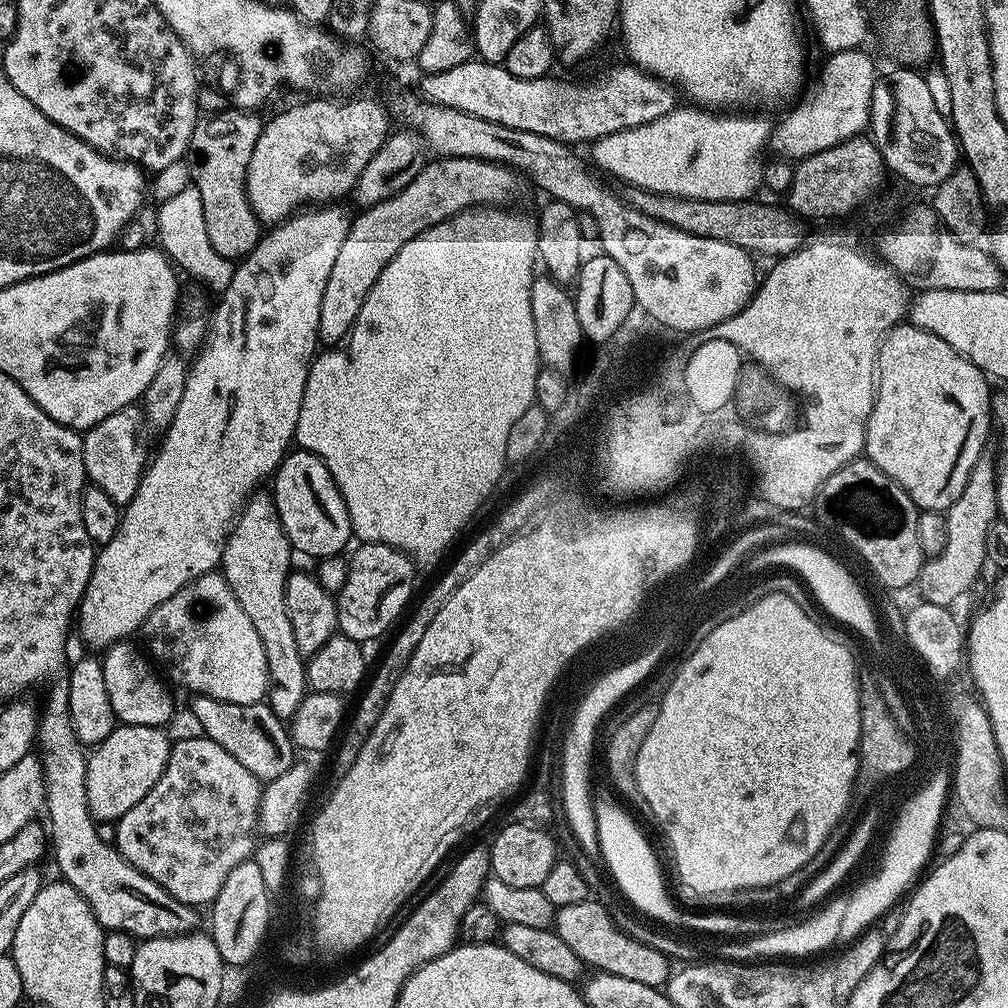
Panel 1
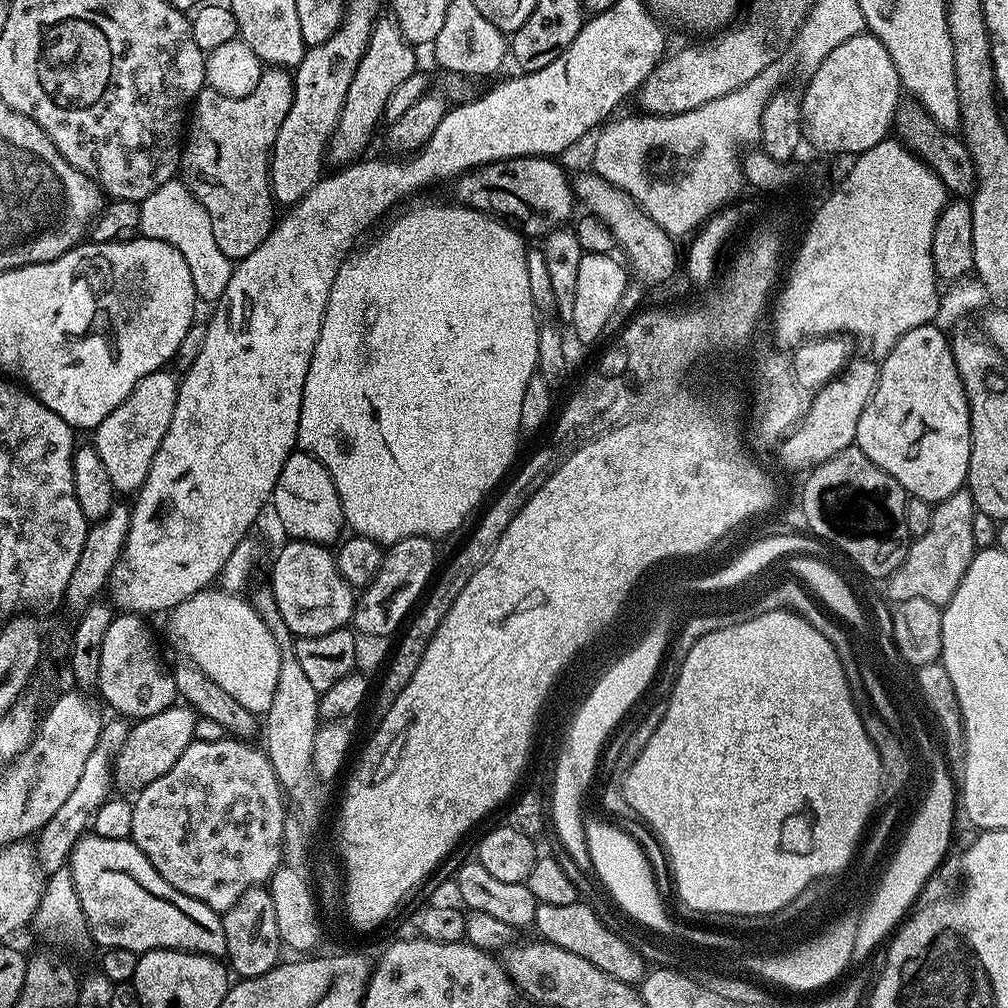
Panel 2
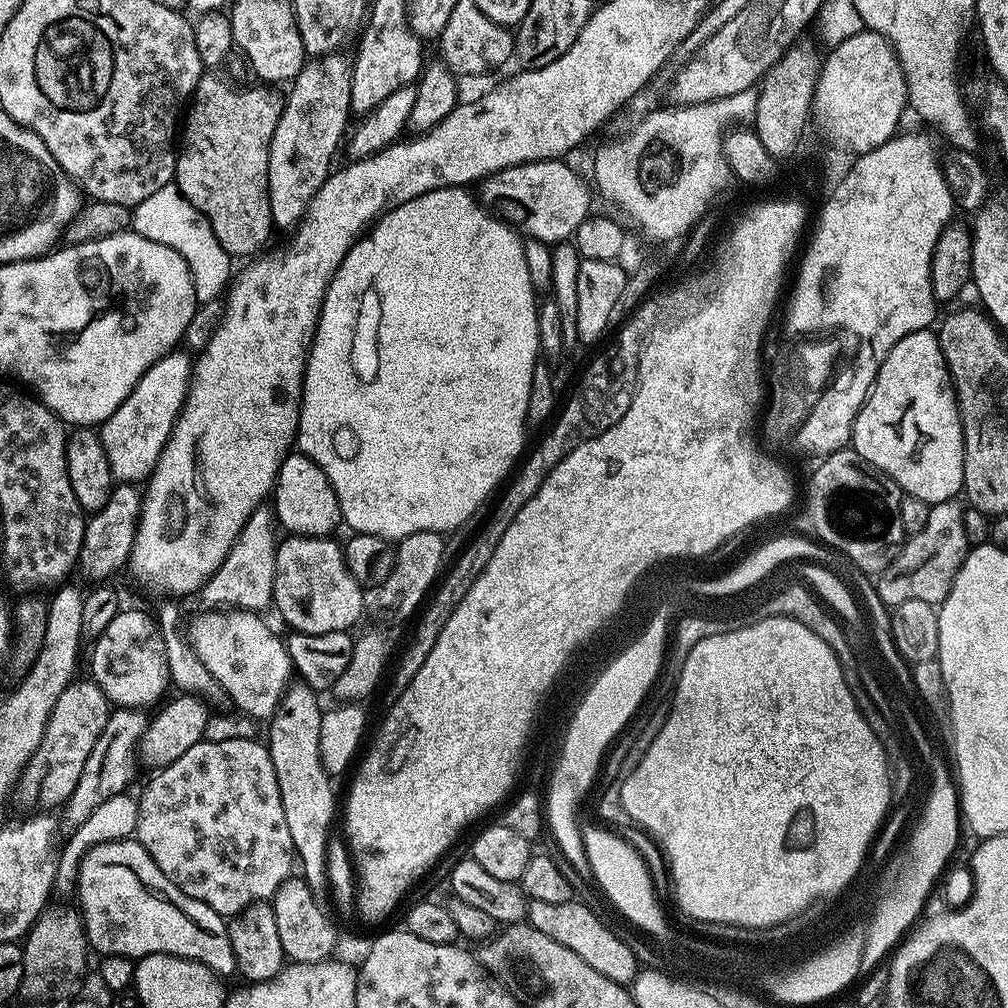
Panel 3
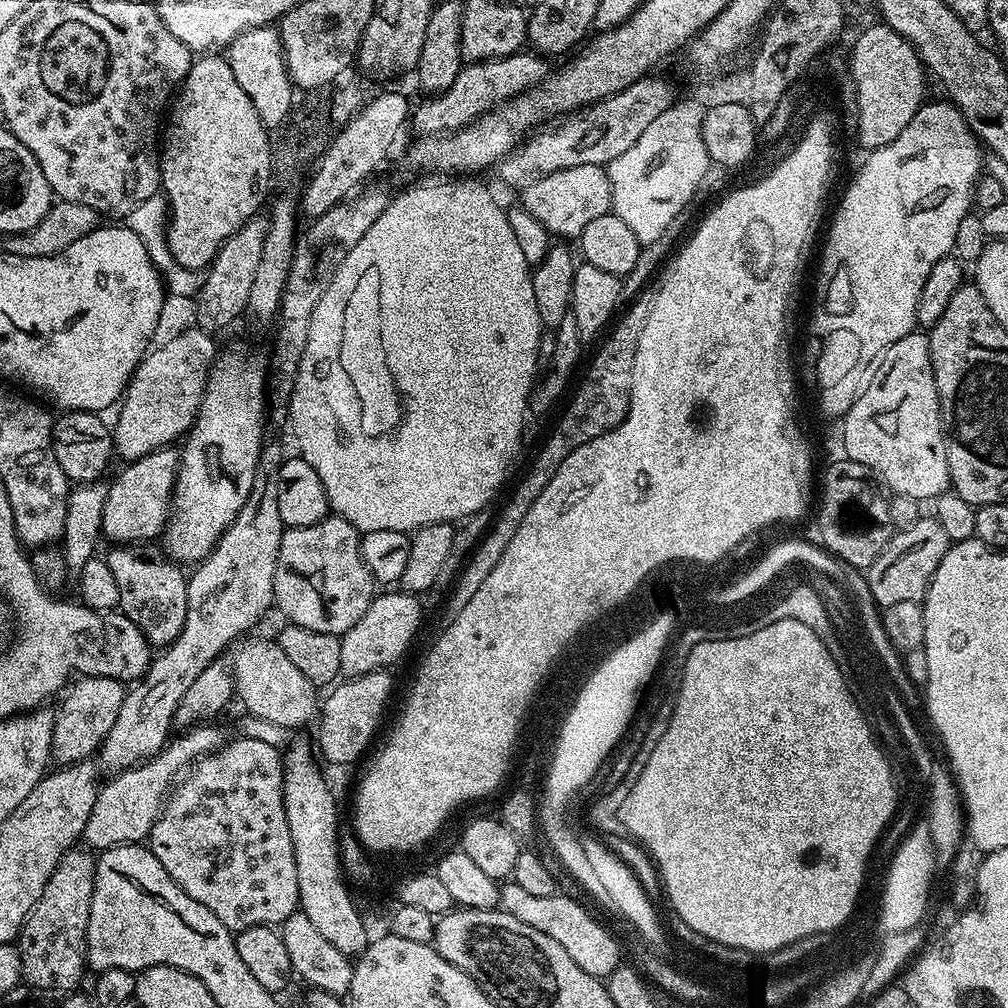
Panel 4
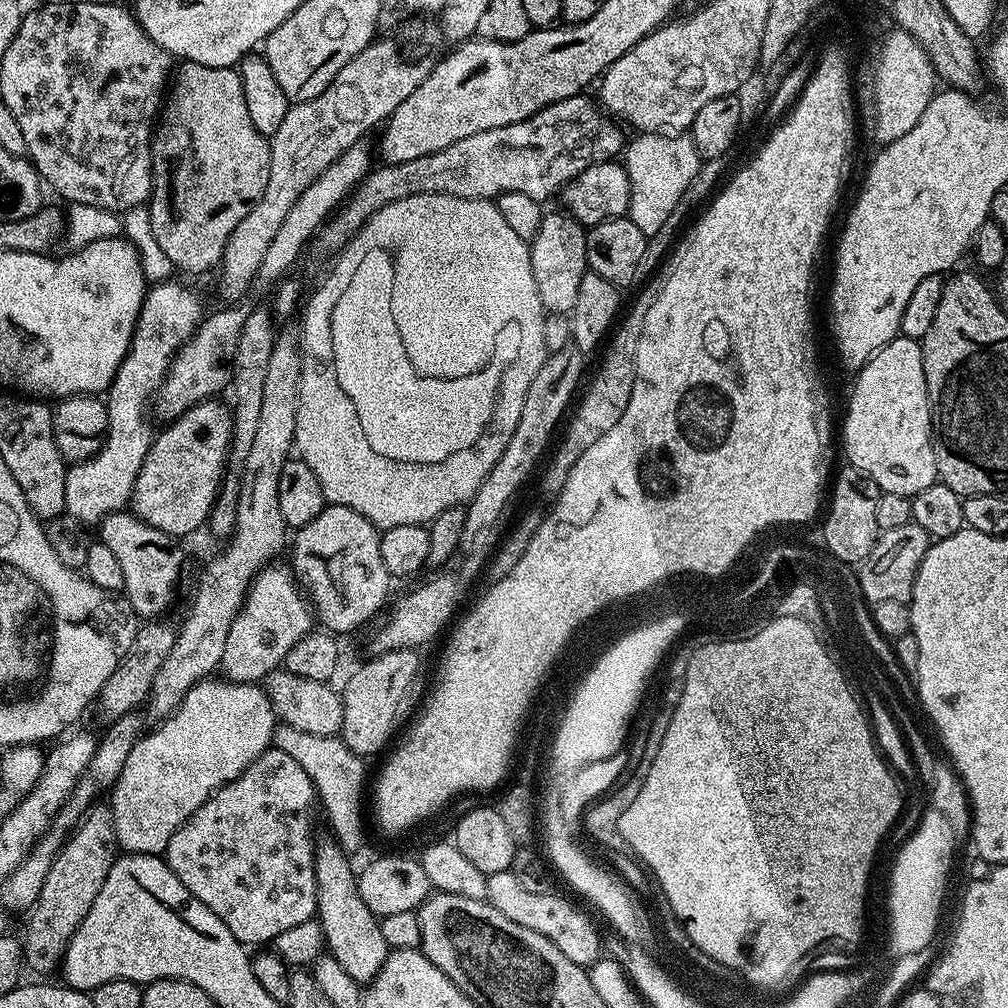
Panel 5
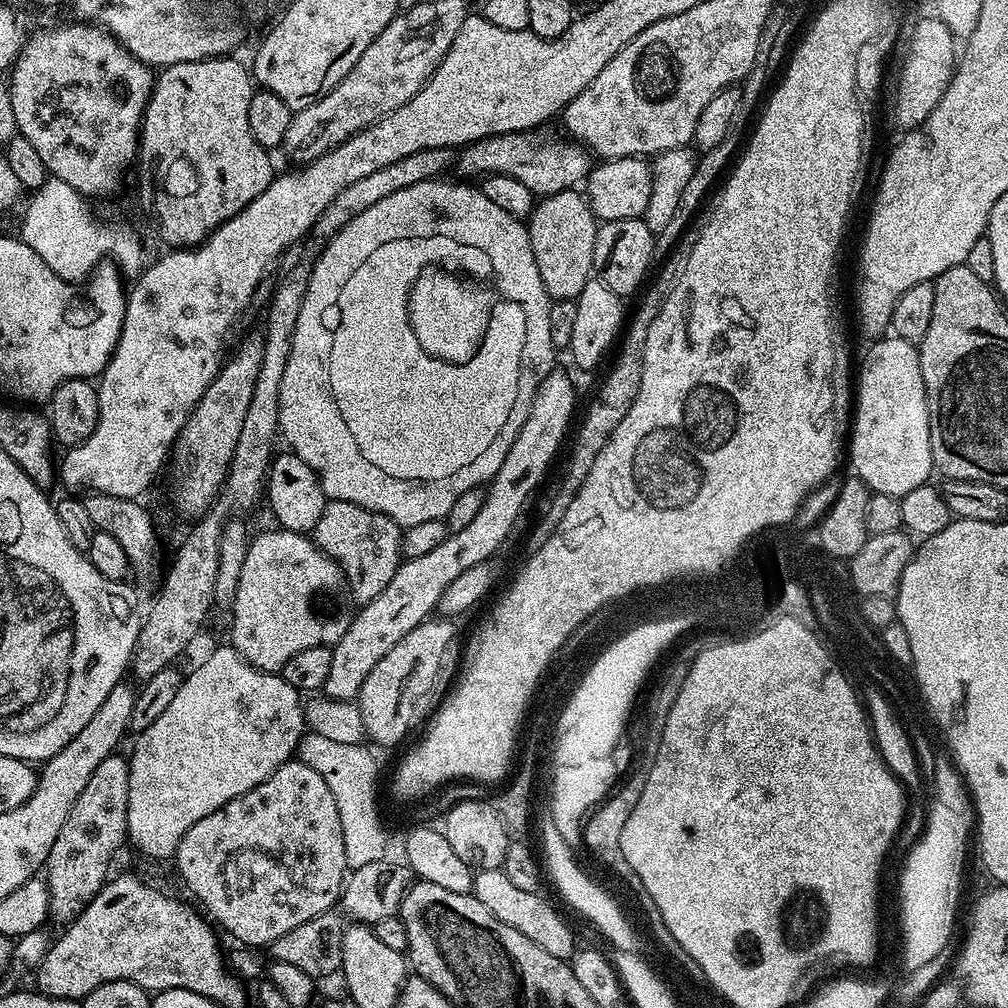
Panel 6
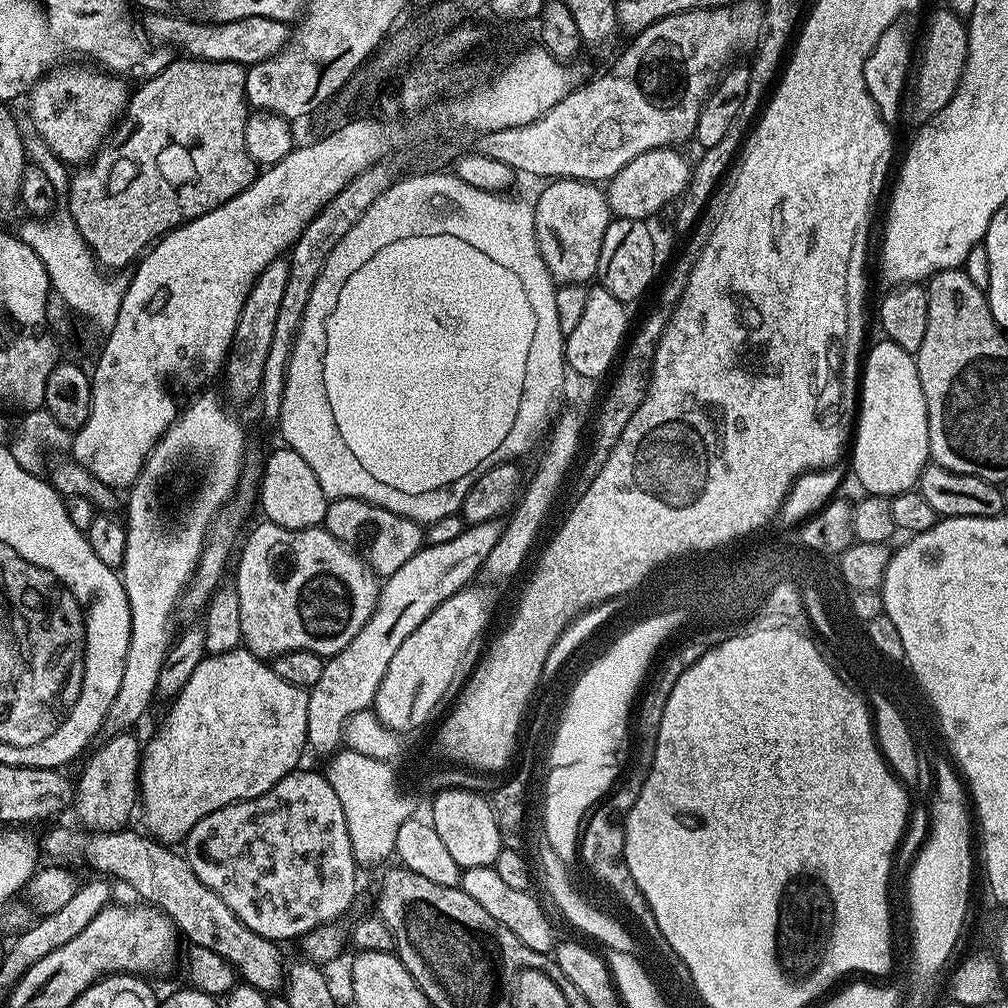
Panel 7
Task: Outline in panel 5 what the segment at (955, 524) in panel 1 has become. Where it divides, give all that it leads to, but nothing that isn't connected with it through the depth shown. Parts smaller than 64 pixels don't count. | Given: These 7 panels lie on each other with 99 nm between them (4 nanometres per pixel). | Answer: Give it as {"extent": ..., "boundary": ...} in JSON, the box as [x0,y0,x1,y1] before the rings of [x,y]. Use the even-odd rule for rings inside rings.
{"extent":[858,524,930,605],"boundary":[[[917,524],[898,526],[898,530],[881,532],[876,545],[858,565],[861,594],[869,605],[878,602],[908,602],[912,598],[912,583],[920,569],[922,558],[928,553],[930,538]]]}

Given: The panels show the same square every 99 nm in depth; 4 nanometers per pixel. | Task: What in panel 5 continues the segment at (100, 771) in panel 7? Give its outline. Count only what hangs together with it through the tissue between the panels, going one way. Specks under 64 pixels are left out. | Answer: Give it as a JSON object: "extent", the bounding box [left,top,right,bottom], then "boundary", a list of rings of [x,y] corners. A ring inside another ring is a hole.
{"extent":[22,802,117,972],"boundary":[[[97,802],[84,813],[60,847],[60,853],[50,866],[50,874],[46,874],[46,882],[42,882],[36,903],[27,913],[28,925],[22,935],[22,960],[27,967],[29,964],[36,972],[52,972],[63,965],[66,950],[78,926],[82,926],[90,914],[90,906],[94,906],[94,898],[98,898],[98,890],[102,890],[102,882],[106,882],[106,874],[110,874],[110,866],[117,855],[111,807]]]}

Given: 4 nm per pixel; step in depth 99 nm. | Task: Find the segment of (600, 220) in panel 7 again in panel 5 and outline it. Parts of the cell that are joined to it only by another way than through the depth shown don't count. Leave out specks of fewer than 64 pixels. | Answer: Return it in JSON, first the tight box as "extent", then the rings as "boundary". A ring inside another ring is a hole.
{"extent":[530,210,590,313],"boundary":[[[563,210],[545,211],[542,226],[538,226],[538,234],[530,242],[530,266],[534,270],[534,286],[538,286],[538,298],[542,302],[545,313],[571,313],[574,302],[578,302],[578,286],[582,286],[582,278],[590,270],[586,242],[588,233],[585,225],[580,224],[571,214]]]}

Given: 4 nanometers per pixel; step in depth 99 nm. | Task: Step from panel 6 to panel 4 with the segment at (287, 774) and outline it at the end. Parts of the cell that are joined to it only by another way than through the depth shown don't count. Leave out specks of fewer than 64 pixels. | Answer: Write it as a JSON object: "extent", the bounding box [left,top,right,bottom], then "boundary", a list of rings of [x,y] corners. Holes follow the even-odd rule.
{"extent":[150,739,300,934],"boundary":[[[235,739],[230,741],[229,744],[227,741],[216,751],[209,752],[207,756],[202,756],[195,761],[191,771],[175,785],[174,791],[169,795],[164,811],[156,819],[150,837],[150,847],[154,858],[158,858],[158,862],[162,862],[166,874],[170,874],[173,882],[183,892],[190,894],[190,898],[194,898],[194,902],[202,902],[202,906],[209,908],[228,927],[228,931],[233,934],[246,930],[250,926],[262,926],[263,924],[280,926],[284,923],[284,920],[295,914],[300,907],[298,862],[294,856],[294,842],[290,836],[290,822],[286,816],[286,806],[284,805],[284,762],[281,749],[266,746],[266,742],[258,742],[257,740]]]}

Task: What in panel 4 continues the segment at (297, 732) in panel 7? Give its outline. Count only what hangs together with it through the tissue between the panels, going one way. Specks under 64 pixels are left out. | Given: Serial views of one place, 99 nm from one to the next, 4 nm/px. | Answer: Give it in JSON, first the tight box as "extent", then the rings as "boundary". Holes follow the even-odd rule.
{"extent":[83,726,221,850],"boundary":[[[193,726],[177,740],[175,737],[160,755],[125,772],[115,773],[109,779],[112,781],[97,791],[94,810],[90,810],[90,818],[84,827],[83,843],[92,850],[116,850],[147,841],[181,773],[200,757],[221,747],[220,732],[212,727],[216,726]]]}

